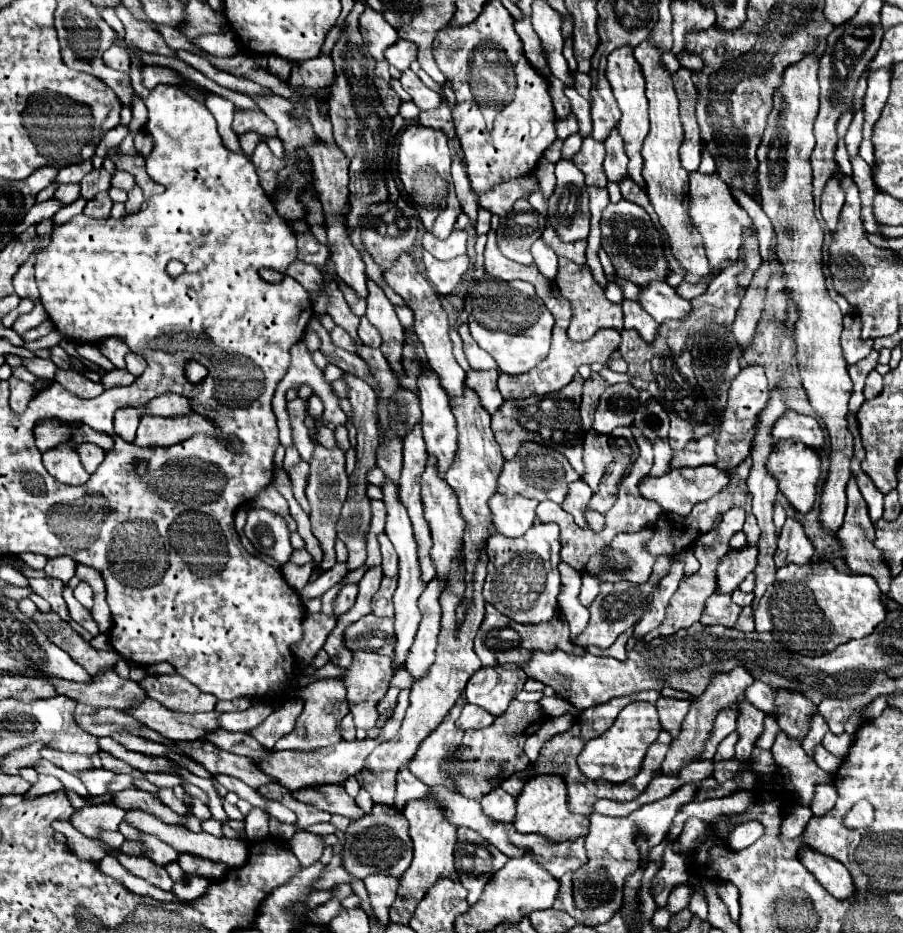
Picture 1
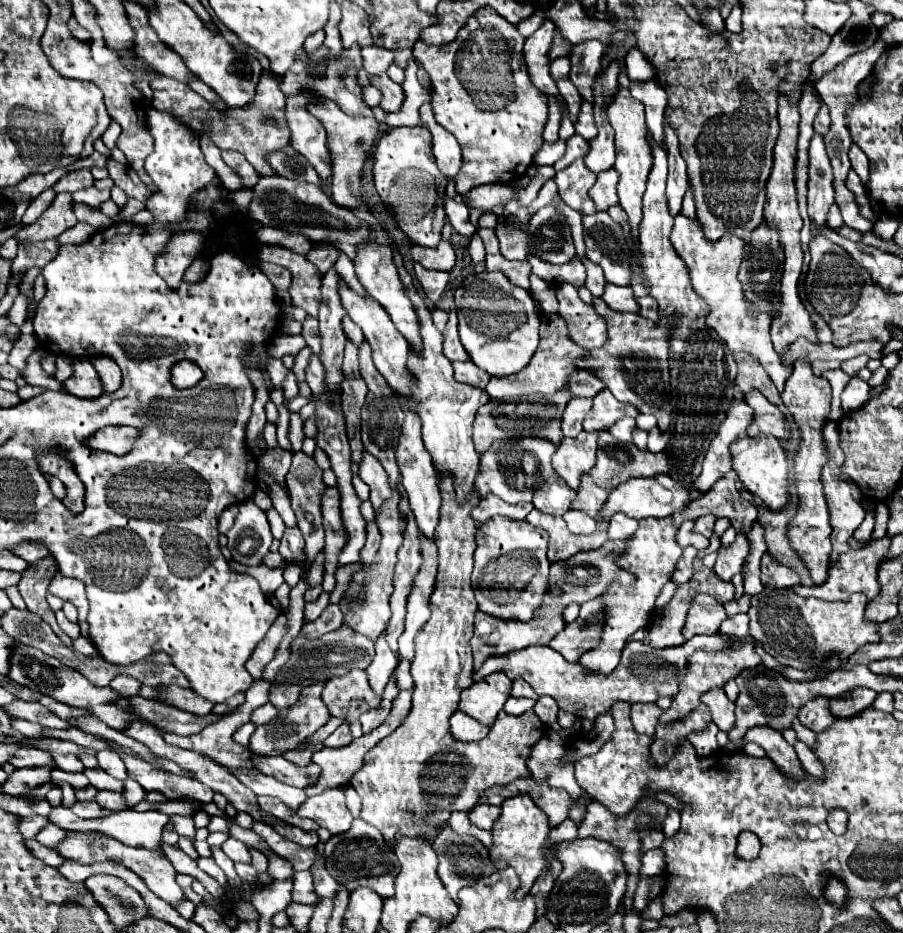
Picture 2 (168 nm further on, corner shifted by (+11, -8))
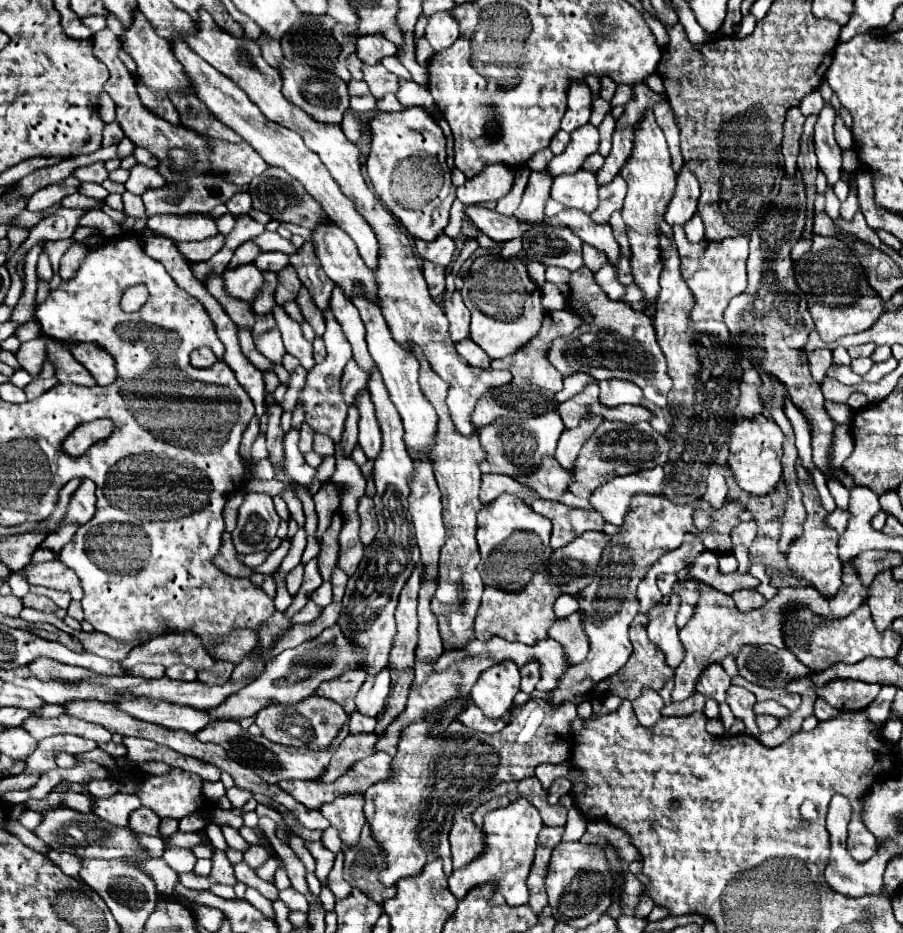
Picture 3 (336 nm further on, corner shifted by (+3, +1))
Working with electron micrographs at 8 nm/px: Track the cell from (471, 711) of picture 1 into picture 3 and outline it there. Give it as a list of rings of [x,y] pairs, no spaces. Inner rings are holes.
[[[468,704],[468,708],[458,716],[458,720],[460,720],[464,726],[474,728],[474,730],[484,732],[484,734],[496,734],[496,732],[500,732],[500,730],[506,726],[502,720],[486,718],[476,704]]]

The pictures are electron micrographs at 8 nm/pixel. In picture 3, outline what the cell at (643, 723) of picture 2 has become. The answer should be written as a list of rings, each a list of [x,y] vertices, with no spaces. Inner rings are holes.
[[[644,688],[642,694],[632,702],[636,718],[642,726],[652,726],[658,718],[660,718],[660,710],[664,706],[662,698],[658,696],[656,690],[652,688]]]

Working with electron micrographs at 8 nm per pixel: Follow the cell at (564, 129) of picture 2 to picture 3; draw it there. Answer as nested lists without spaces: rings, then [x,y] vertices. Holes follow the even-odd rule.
[[[588,123],[584,128],[578,128],[572,132],[572,140],[570,140],[564,154],[554,156],[552,162],[548,164],[550,174],[560,176],[560,174],[574,174],[582,168],[584,160],[598,152],[598,130],[592,124]]]

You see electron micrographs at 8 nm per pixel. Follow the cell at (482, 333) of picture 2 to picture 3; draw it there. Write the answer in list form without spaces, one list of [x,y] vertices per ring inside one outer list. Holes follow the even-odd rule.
[[[498,254],[476,258],[470,272],[464,276],[462,294],[466,294],[464,304],[472,314],[470,338],[490,358],[504,358],[508,354],[514,354],[542,326],[546,310],[540,304],[540,288],[530,280],[526,266],[518,258],[502,258]]]

